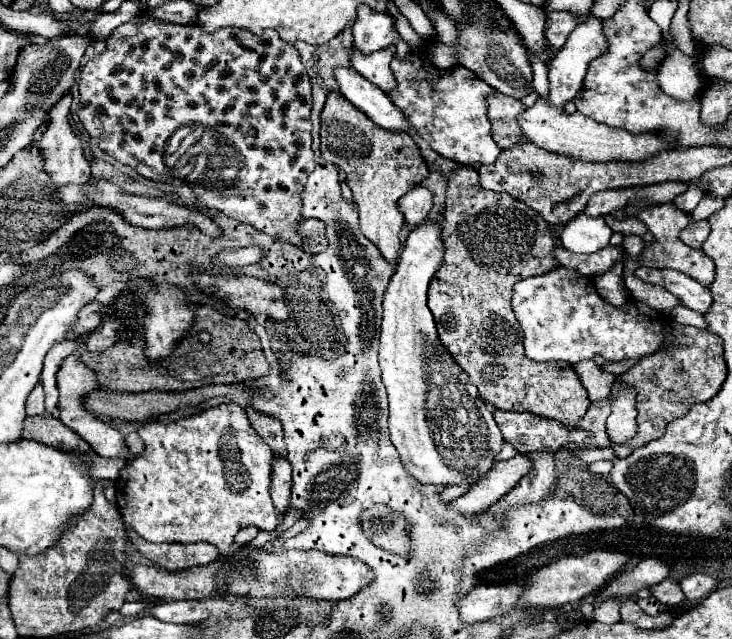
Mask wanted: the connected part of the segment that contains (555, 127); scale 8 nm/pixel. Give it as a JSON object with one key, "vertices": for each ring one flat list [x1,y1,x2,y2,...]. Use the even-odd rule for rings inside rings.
{"vertices":[[537,100,531,108,527,108,521,114,519,124,521,124,521,130,525,132,529,142,533,142,549,152,573,156,573,158,579,158,585,162,607,162,607,160,641,162,661,150,671,148,657,134,629,134,627,130,609,128,609,126,599,124,587,116,579,116,579,112,569,116,569,114,565,114,563,108,553,108,545,100]]}

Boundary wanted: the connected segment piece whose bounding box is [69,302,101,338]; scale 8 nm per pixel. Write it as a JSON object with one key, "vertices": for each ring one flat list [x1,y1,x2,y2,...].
{"vertices":[[93,302,93,304,87,304,87,306,83,306,81,310,79,310,79,318,77,318,77,322,73,324,73,328,69,330,69,338,79,338,83,332,87,332,87,330,95,330,97,328,97,324,99,324,99,304,97,302]]}

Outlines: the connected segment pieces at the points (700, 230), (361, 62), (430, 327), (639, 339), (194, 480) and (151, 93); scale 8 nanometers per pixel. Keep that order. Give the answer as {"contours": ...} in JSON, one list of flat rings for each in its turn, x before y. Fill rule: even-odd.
{"contours":[[[707,220,689,224,689,226,679,234,679,238,681,238,687,246,691,246,691,248,701,248,707,236,709,236,709,222,707,222]],[[351,48,349,60,351,66,365,76,369,82,373,82,375,86,379,86,383,92,391,92,395,86,393,74,389,72,389,64,393,60,395,48,387,48,381,52,373,52,373,54,363,54,359,48]],[[423,224,411,232,405,240,395,274,387,284,383,296,383,324,379,338,379,364,383,372,383,384,389,396,389,430,391,442,397,448,405,470,423,484,473,484,483,478,493,458,501,450,501,430,493,420,491,410,477,394,477,388,469,382,469,376,453,360,453,356,439,342,433,314,427,306,427,288,443,262,443,244,439,224]],[[565,266,517,282,513,294,513,310,525,332,525,354,535,362,565,360,571,366,575,366,579,360,591,360,595,354,601,354,609,362,621,362,625,358,643,358,645,354,657,352,665,342,665,328,661,314,633,296,627,298,629,302,625,302,625,306,621,308,611,306,599,296,595,284,587,280,587,276,581,276,577,274,577,270]],[[231,402,181,420,151,420,137,432,145,450,125,464,115,488,123,522,141,538,181,544,209,540,209,544,217,544,219,550,225,550,233,544,233,536,243,526,257,526,267,532,277,528,277,508,273,508,269,496,269,456,273,456,273,452,251,428,241,406]],[[141,16,115,28,105,42,107,50,85,62,77,82,77,116,91,138,97,138,99,148,117,162,137,170,139,176,169,184,177,176,165,168,165,144,185,124,209,124,225,140,233,140,233,148,241,152,245,164,241,164,241,176,237,176,233,188,225,188,225,192,201,192,205,196,205,208,223,212,267,236,305,250,301,248,303,240,297,234,297,226,303,220,301,192,309,172,315,168,315,160,309,120,311,82,297,48,283,42,273,30,265,30,259,36,241,28,221,28,215,34,207,34,193,24,157,24,157,20,141,20]]]}

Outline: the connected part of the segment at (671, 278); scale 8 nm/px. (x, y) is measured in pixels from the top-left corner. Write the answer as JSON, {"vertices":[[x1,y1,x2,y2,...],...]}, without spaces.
{"vertices":[[639,268,635,270,635,276,641,278,647,284,659,284,671,294,675,294,687,308,697,310,701,314,707,313,713,298,711,290,697,280,689,278,683,272,677,270,657,270,657,268]]}

